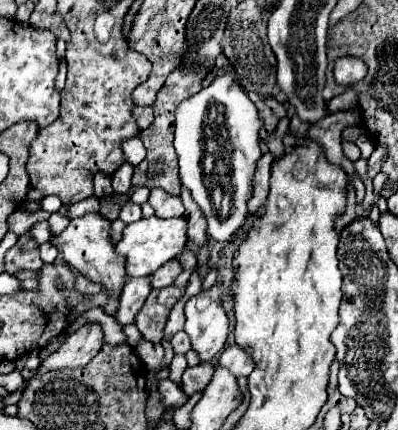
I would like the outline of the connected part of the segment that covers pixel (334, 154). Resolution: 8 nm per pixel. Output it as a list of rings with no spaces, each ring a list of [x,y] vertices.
[[[349,109],[349,111],[339,111],[339,113],[323,117],[317,125],[311,125],[311,129],[307,131],[307,135],[325,149],[327,159],[333,165],[339,165],[341,169],[345,169],[345,173],[349,173],[349,175],[355,173],[355,167],[353,167],[353,163],[347,161],[347,157],[341,149],[341,131],[349,125],[357,125],[359,121],[361,121],[359,113]]]

